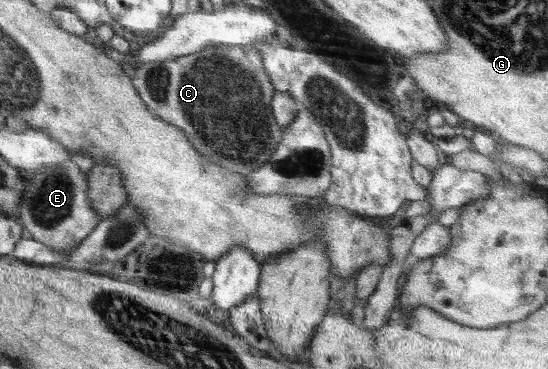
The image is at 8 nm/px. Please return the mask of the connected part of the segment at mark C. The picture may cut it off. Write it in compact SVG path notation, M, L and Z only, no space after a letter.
M209 45L171 60L141 63L131 69L130 77L145 106L165 122L179 126L187 134L191 146L195 146L195 150L199 150L203 158L217 166L249 176L271 158L282 139L283 128L277 124L272 113L272 98L276 91L264 69L261 55L252 45Z

